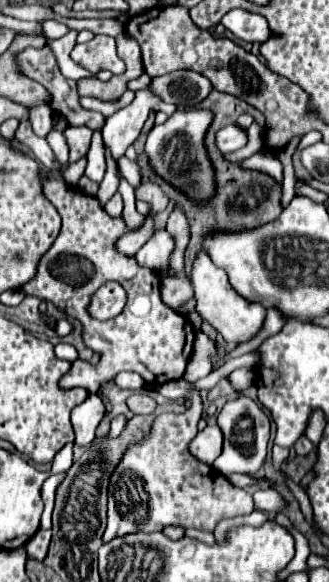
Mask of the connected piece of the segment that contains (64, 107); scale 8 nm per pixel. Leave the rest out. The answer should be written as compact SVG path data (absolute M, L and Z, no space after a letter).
M48 47L26 49L22 51L22 55L18 55L18 59L22 73L30 75L30 79L36 79L50 91L52 95L50 107L56 113L60 113L68 121L68 125L86 125L90 129L102 129L104 115L86 111L78 103L76 83L60 73L58 63Z

